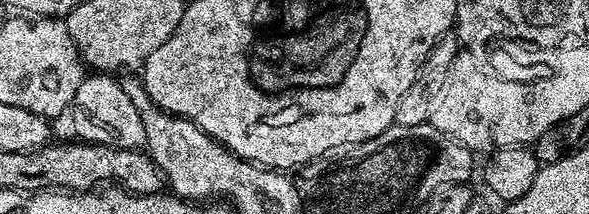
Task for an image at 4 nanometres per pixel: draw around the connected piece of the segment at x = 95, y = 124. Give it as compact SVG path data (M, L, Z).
M89 73L82 79L71 104L73 131L78 140L98 143L132 151L144 148L147 144L147 129L143 129L143 117L139 109L127 97L121 79L109 73Z

